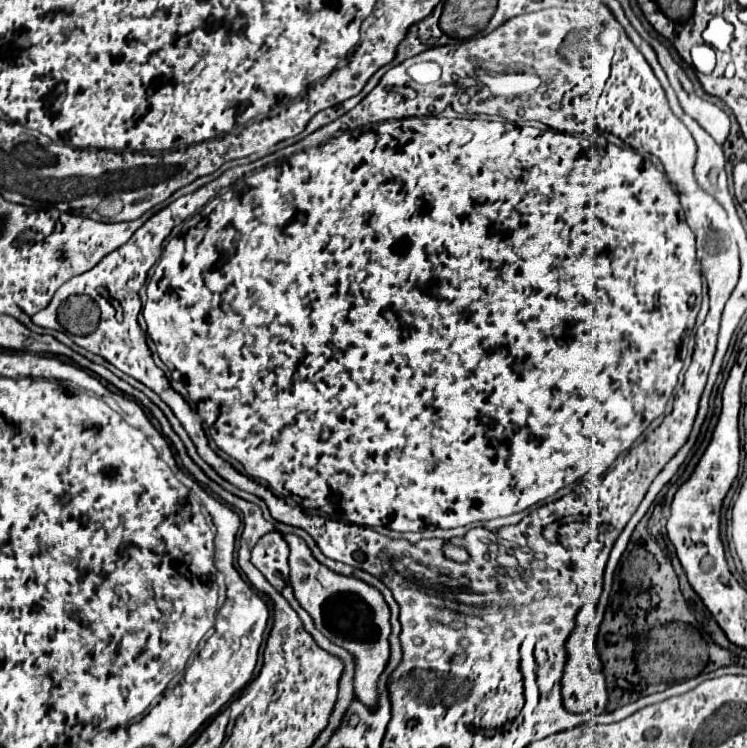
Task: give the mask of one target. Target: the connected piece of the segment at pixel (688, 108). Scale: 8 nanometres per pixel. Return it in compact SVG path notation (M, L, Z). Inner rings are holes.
M678 65L678 101L680 101L682 109L690 117L694 117L714 137L716 143L722 145L726 141L726 135L730 131L728 115L720 107L716 107L714 103L710 103L706 99L700 99L696 95L694 85L688 79L682 65Z

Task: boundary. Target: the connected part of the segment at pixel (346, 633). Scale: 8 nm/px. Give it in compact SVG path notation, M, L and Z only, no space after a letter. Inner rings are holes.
M284 535L284 537L290 549L288 561L292 572L294 597L300 601L300 605L306 611L310 611L310 617L314 619L316 629L322 631L332 643L338 643L340 647L344 647L354 657L354 663L356 663L354 693L362 703L372 707L376 703L376 681L390 655L390 645L388 645L390 609L384 597L380 595L378 589L366 585L364 581L338 575L328 567L324 567L314 558L300 537L296 535ZM342 589L344 589L344 595L342 595Z

